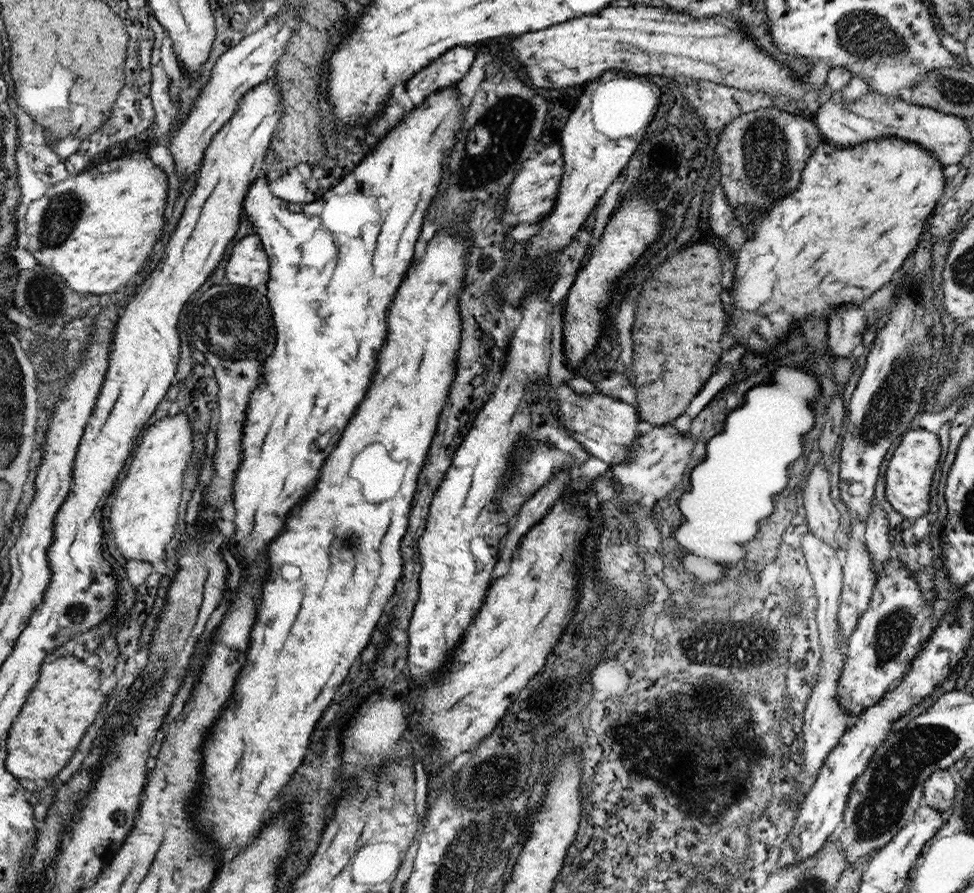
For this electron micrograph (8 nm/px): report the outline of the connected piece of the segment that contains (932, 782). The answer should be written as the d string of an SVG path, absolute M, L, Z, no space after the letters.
M948 769L933 772L928 780L925 780L921 804L938 809L946 820L950 816L956 791L956 782Z

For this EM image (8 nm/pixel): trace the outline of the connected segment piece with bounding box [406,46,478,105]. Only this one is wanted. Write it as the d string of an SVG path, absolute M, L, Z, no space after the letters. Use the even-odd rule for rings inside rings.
M455 46L442 53L424 70L414 74L406 83L407 93L415 105L424 105L440 89L457 87L476 59L478 48Z

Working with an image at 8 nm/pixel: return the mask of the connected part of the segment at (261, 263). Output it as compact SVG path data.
M258 235L245 236L232 248L224 266L225 282L250 288L262 288L270 281L268 251Z

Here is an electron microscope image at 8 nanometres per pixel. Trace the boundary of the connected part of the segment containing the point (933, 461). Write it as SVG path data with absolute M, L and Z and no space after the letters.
M910 429L900 438L900 443L886 469L886 496L896 512L906 518L920 518L928 512L930 489L934 480L934 470L940 458L938 435L926 429Z

